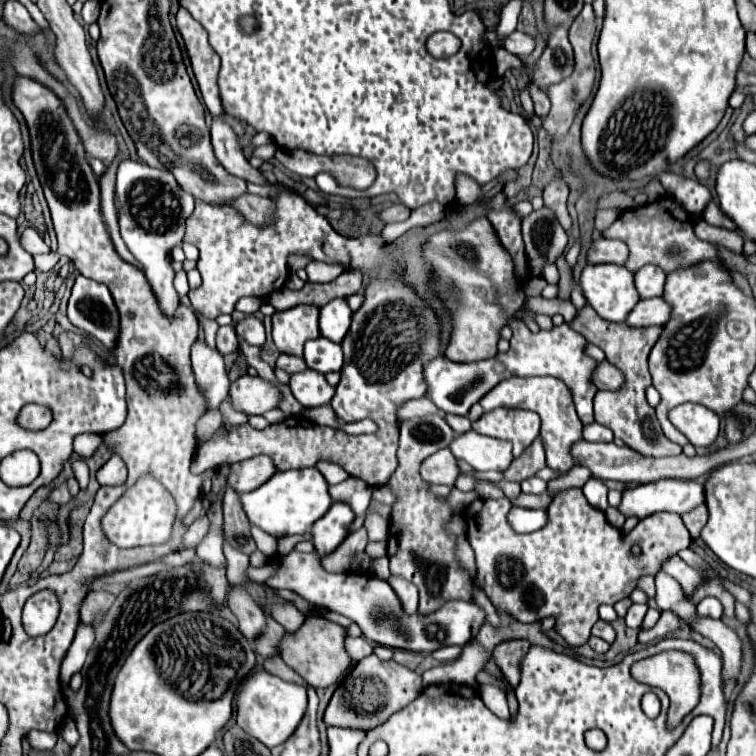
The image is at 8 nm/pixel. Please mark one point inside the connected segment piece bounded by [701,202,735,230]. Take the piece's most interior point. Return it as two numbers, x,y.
712,215

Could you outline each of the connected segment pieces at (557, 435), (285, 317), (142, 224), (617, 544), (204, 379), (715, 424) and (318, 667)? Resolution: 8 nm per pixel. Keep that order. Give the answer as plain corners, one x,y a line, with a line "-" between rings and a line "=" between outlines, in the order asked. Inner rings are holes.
509,378
497,384
487,396
483,396
479,404
485,412
491,412
495,408
521,408
537,412
541,416
541,440
547,452
547,466
561,472
567,472
575,466
571,446
583,440
583,424
573,406
573,394
569,394
569,388
559,378
=
295,306
273,314
273,342
279,352
303,356
303,344
319,338
319,308
=
123,160
117,168
117,186
119,198
119,228
121,238
125,240
129,252
143,266
145,276
159,300
161,310
171,316
179,304
177,290
173,286
175,270
171,266
171,250
183,242
185,222
195,208
195,198
177,186
177,180
169,170
159,170
143,162
=
569,488
559,492
547,510
549,514
547,526
531,534
519,534
509,526
507,522
509,510
511,510
511,502
507,498
501,498
501,500
477,498
465,510
465,516
471,516
467,520
467,540
477,558
479,582
485,586
485,592
491,598
491,602
497,608
505,610
507,614
515,616
519,622
537,622
547,616
555,616
557,618
555,630
571,646
581,646
589,640
591,628
599,620
597,608
601,604
615,604
627,598
635,590
635,584
641,576
657,574
665,558
673,556
677,550
687,548
691,544
691,536
687,534
687,528
681,516
671,512
659,512
643,518
629,532
629,536
623,536
621,530
613,528
607,522
601,510
595,510
587,504
581,488
-
633,544
641,546
643,552
639,556
631,554
=
195,340
191,348
193,372
201,394
207,398
207,410
213,410
229,396
229,376
225,370
223,354
217,348
211,348
203,340
=
681,404
681,406
677,406
677,408
673,408
671,412
669,412
669,420
673,422
673,426
679,430
679,432
683,432
685,436
687,436
687,440
693,444
693,446
711,446
715,440
717,440
717,436
719,436
719,416
713,412
713,410
709,410
709,408
705,408
705,406
701,406
701,404
=
309,616
305,620
305,624
295,632
295,634
287,634
281,642
281,658
273,658
273,660
265,660
265,670
273,676
279,676
281,680
285,682
293,682
293,684
299,684
303,688
309,688
309,684
313,688
319,688
319,686
331,686
331,684
337,684
345,678
347,670
351,668
351,658
345,650
345,638
347,638
347,632
343,626
331,622
331,620
325,620
325,618
315,618
315,616

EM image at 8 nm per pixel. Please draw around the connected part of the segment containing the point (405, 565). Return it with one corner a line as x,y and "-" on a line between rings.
427,414
423,418
413,418
411,422
401,422
401,440
399,440
399,468
391,476
389,484
397,494
399,500
393,506
391,516
391,530
389,530
389,548
387,556
391,560
391,574
401,576
409,582
413,582
419,590
419,614
433,614
437,612
445,602
451,600
465,600
481,606
485,610
485,624
493,628
501,628
503,622
495,610
495,606
489,602
489,598
475,588
473,580
465,570
459,568
453,556
455,536
443,530
443,524
451,520
451,510
439,496
433,496
429,492
429,484
421,480
419,466
421,462
435,454
441,448
447,448
453,440
455,432
451,434
449,424
445,418
437,414

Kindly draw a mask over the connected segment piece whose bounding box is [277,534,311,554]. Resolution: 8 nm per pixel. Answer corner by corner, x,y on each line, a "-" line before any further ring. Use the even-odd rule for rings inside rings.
303,534
303,536
293,536
293,538
277,538
277,552
279,554
287,554
289,550
293,550
293,546
301,540
311,540
311,534

